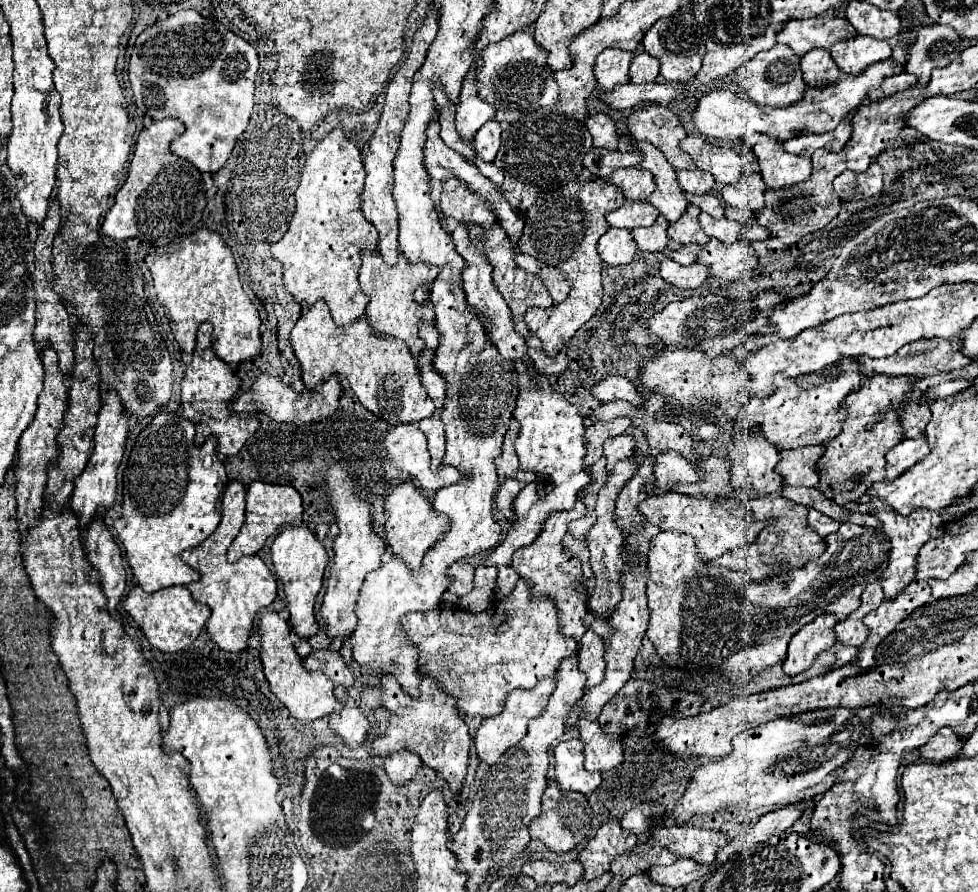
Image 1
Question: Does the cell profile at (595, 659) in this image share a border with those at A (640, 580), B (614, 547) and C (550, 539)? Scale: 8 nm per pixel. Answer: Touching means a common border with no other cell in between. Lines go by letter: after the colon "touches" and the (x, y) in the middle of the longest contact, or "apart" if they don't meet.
A: touches (604, 668)
B: touches (596, 634)
C: touches (583, 635)

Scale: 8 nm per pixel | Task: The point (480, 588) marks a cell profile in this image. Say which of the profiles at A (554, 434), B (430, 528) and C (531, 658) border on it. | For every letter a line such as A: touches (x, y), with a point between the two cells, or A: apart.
A: touches (489, 565)
B: apart
C: touches (477, 613)

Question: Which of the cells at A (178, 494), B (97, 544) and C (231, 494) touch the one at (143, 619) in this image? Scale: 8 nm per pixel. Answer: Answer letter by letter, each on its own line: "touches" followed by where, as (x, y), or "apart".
A: touches (159, 589)
B: touches (122, 600)
C: touches (200, 602)

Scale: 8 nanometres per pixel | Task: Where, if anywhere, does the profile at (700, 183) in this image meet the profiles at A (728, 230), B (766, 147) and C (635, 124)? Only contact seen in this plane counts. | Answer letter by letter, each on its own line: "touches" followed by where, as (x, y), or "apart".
A: apart
B: apart
C: touches (686, 169)

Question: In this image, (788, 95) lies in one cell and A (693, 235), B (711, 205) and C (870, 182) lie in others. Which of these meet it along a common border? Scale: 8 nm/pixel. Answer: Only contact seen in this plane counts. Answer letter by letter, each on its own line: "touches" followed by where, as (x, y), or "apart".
A: apart
B: apart
C: apart

